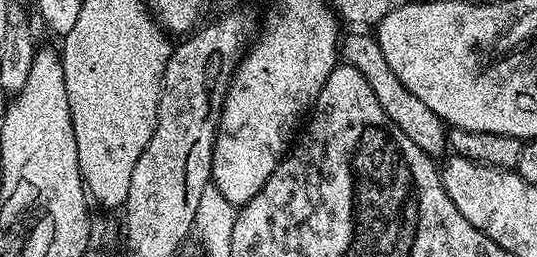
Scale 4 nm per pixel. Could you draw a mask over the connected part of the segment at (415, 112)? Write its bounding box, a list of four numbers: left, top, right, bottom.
[342,31,449,159]

